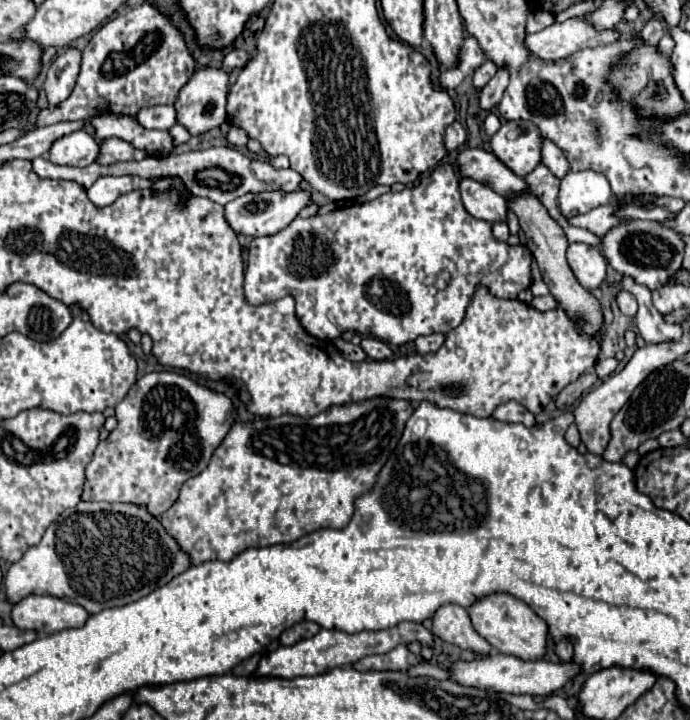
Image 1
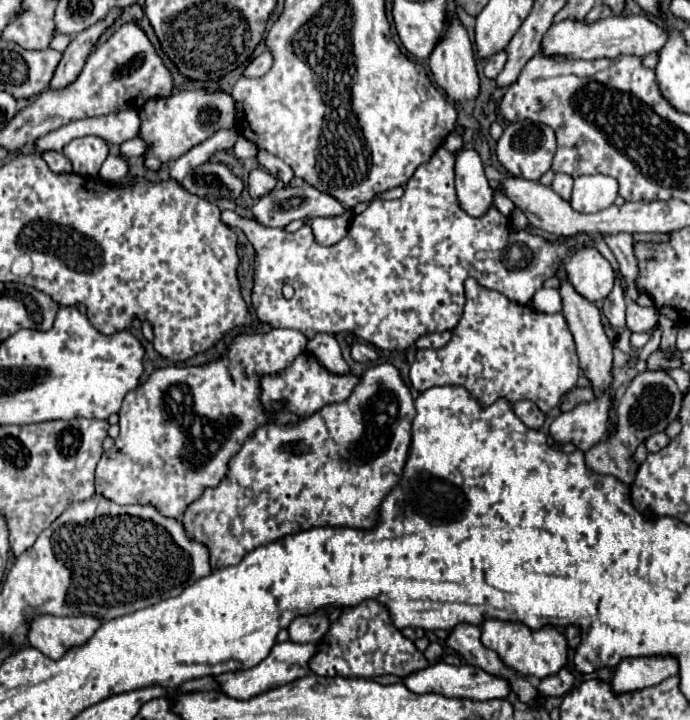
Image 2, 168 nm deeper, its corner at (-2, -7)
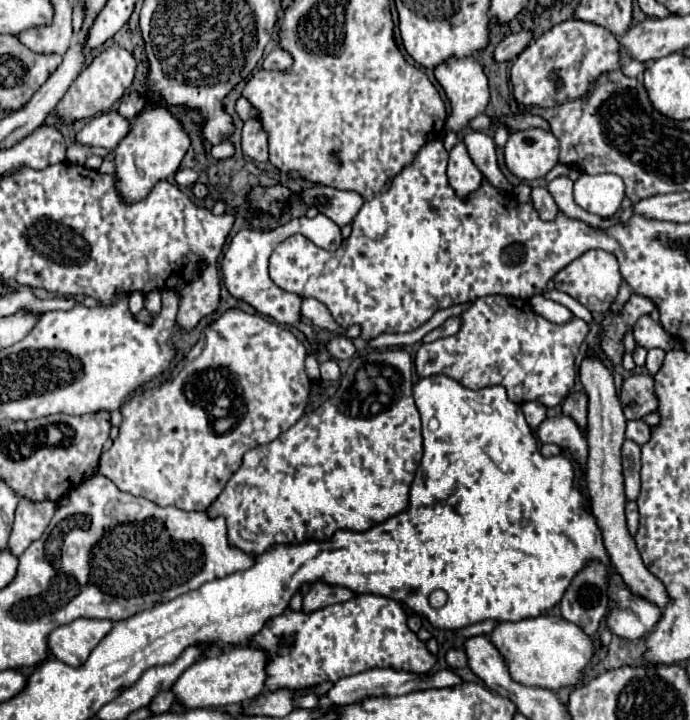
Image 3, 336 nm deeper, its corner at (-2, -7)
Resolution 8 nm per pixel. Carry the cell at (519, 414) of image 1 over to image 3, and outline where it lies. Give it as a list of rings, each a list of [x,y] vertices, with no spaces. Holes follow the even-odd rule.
[[[528,401],[522,405],[522,411],[524,411],[524,417],[526,417],[526,423],[530,425],[530,429],[536,429],[544,419],[546,419],[546,407],[540,405],[538,401]]]

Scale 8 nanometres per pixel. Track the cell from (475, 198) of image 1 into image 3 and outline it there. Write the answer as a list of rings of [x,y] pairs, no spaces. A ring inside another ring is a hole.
[[[460,141],[452,151],[450,151],[450,161],[448,161],[448,181],[456,195],[464,201],[468,195],[480,189],[482,185],[482,173],[474,165],[474,161],[468,155],[466,145]]]

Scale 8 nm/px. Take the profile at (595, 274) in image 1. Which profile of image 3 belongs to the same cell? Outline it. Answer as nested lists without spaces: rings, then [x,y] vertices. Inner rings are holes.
[[[596,249],[596,251],[586,251],[576,261],[566,265],[560,273],[556,273],[554,283],[556,283],[556,289],[574,297],[576,301],[580,301],[592,313],[600,313],[600,311],[608,311],[608,307],[612,305],[612,301],[618,293],[618,287],[622,283],[622,277],[620,277],[620,271],[618,271],[616,257],[612,257],[606,251]]]

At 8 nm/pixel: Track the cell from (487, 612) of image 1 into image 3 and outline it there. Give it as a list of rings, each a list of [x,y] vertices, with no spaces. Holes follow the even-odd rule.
[[[540,615],[516,623],[502,621],[490,633],[490,641],[500,651],[514,681],[522,685],[544,687],[550,691],[576,685],[582,677],[582,669],[594,655],[594,647],[588,635],[584,635],[580,627],[554,615]]]

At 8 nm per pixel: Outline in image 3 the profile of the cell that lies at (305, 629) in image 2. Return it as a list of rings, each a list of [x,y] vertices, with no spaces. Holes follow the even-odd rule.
[[[322,581],[314,583],[310,587],[310,591],[304,595],[304,603],[302,603],[302,611],[304,613],[314,613],[318,609],[324,609],[328,605],[334,605],[334,603],[342,603],[342,601],[348,601],[352,599],[354,593],[344,589],[344,587],[330,587],[330,585],[324,585]]]

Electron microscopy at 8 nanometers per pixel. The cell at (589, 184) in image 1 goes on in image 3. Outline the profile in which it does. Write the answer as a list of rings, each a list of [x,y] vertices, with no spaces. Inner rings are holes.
[[[610,173],[580,175],[574,183],[574,199],[588,213],[610,217],[618,211],[620,201],[624,199],[624,183]]]

